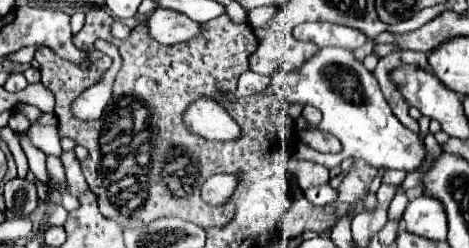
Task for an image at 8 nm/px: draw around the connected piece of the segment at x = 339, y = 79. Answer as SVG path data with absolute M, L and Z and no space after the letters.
M320 48L312 60L306 60L304 66L296 72L290 72L284 80L284 98L288 102L310 104L322 112L322 124L318 126L324 132L334 134L342 142L340 154L310 154L308 146L300 144L296 150L296 158L304 158L326 168L340 166L340 162L348 156L360 158L372 168L388 168L388 170L402 170L406 174L420 170L422 162L426 160L426 146L424 140L404 128L400 120L392 114L388 102L384 100L376 78L366 66L354 56L352 50L346 48Z

